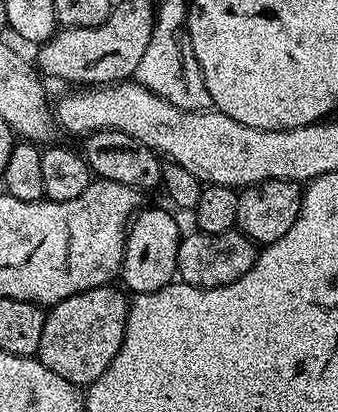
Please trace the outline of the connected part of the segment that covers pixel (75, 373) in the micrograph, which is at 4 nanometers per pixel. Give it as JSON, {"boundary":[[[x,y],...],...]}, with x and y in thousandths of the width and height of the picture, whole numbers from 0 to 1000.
{"boundary":[[[322,692],[254,701],[219,721],[195,721],[195,731],[154,738],[136,762],[136,789],[124,789],[124,837],[112,854],[115,876],[136,886],[136,896],[228,934],[266,932],[314,905],[361,837],[379,777],[385,726],[346,697]]]}

